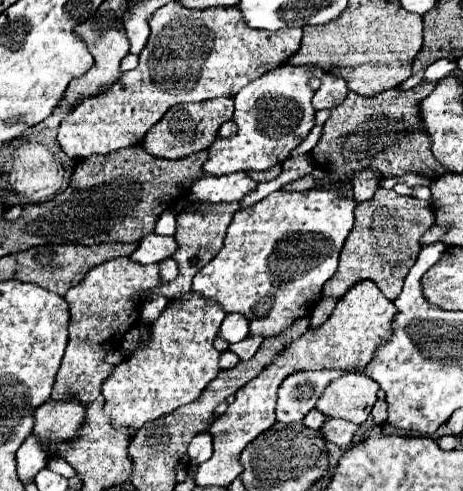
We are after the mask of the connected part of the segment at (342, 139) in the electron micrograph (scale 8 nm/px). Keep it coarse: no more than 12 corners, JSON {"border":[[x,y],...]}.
{"border":[[437,81],[373,97],[351,91],[311,151],[347,177],[447,169],[419,103]]}

